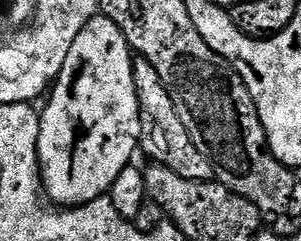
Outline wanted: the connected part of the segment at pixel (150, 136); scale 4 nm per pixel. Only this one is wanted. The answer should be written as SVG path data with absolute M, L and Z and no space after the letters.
M139 55L134 56L134 81L142 119L141 151L146 151L153 163L162 164L168 170L180 174L180 178L213 181L214 168L208 158L204 158L204 154L196 150L192 138L188 138L188 130L184 130L184 122L180 122L180 114L176 114L176 106L172 106L172 98L168 98L168 90L164 82L160 82L160 74L156 74L152 62Z

